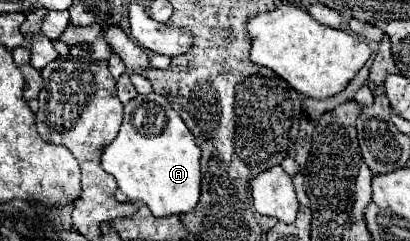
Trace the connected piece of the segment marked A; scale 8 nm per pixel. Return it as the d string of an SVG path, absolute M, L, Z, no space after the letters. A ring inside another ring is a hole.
M149 93L137 95L125 105L123 125L115 141L103 151L101 165L117 179L129 201L143 201L155 217L167 217L187 213L197 205L201 191L199 159L201 151L179 113L163 95Z

